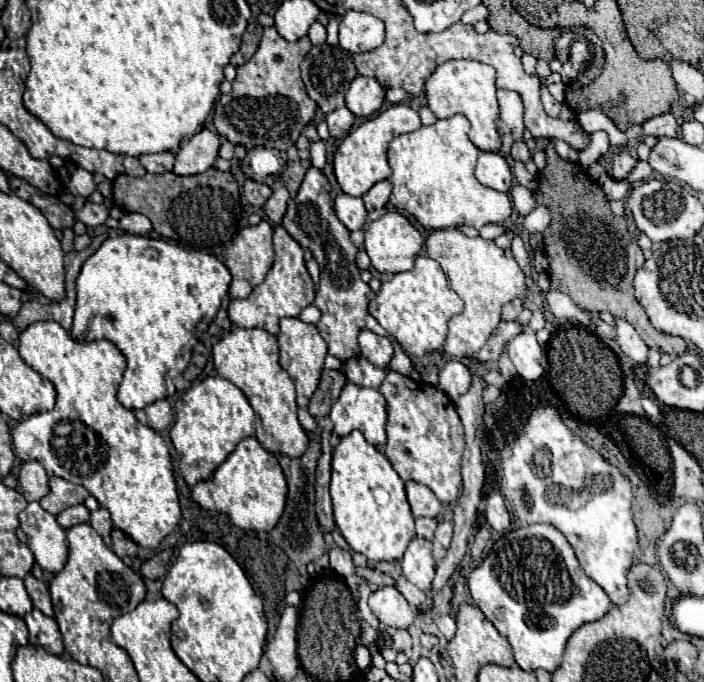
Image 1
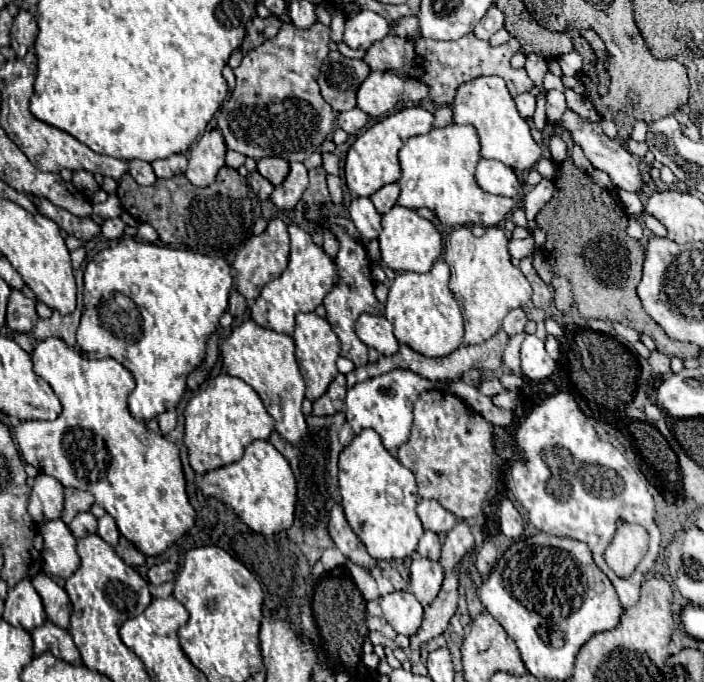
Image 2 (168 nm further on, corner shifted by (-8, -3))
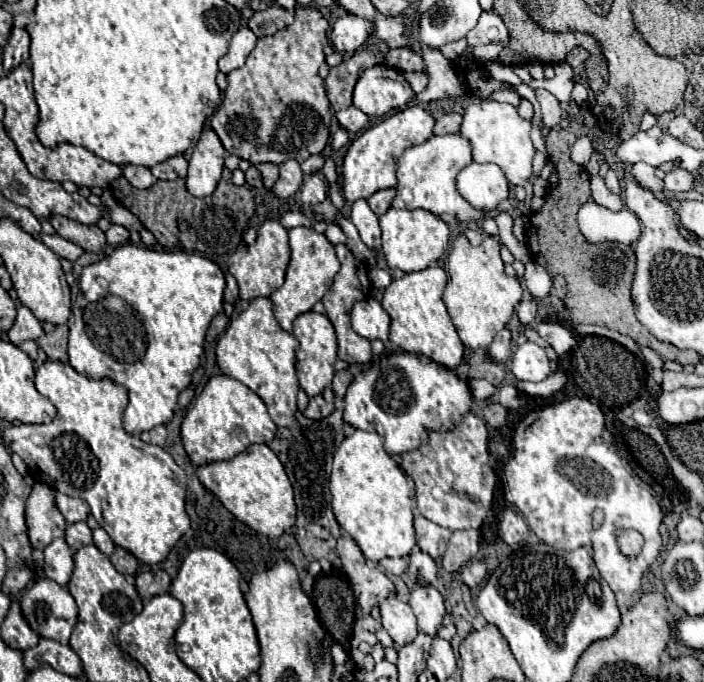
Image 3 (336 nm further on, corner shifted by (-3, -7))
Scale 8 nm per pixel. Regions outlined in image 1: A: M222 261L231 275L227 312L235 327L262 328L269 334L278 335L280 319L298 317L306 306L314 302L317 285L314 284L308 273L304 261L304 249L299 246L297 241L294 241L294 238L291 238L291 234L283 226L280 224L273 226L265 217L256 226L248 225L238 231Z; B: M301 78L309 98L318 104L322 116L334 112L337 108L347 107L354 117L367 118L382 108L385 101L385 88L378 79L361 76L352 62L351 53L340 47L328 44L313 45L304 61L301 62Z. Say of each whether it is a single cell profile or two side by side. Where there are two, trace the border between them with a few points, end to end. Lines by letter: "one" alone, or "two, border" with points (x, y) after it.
A: two, border (274, 226), (272, 228), (274, 259), (263, 279), (246, 297), (228, 300)
B: two, border (358, 74), (349, 83), (344, 93), (345, 106)

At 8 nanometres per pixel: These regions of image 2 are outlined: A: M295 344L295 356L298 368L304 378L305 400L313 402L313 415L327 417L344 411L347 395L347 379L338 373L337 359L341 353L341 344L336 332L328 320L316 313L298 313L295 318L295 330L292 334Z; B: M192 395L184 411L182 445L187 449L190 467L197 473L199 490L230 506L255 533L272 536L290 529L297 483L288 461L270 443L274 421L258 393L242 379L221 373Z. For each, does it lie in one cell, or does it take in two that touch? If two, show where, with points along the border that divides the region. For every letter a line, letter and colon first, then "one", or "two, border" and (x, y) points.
A: two, border (338, 373), (325, 391), (312, 401)
B: two, border (268, 440), (253, 440), (243, 449), (242, 455), (237, 460), (214, 468), (198, 477)

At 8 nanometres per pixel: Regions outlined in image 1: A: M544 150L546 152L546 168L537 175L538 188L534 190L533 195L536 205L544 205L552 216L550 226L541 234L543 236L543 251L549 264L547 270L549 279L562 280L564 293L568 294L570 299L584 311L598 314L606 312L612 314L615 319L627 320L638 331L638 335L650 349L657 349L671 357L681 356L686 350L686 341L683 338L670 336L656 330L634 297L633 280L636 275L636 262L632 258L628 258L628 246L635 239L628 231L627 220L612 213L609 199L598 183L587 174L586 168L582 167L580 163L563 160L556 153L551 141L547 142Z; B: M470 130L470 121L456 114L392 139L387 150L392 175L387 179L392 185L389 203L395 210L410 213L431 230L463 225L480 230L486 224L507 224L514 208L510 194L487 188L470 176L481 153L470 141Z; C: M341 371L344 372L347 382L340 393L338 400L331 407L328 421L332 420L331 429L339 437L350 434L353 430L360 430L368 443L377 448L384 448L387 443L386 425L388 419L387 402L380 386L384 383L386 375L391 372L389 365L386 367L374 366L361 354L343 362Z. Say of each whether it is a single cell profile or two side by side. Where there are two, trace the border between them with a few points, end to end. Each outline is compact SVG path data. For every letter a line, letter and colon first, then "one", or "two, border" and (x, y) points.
A: one
B: one
C: two, border (347, 381), (363, 385), (379, 389)

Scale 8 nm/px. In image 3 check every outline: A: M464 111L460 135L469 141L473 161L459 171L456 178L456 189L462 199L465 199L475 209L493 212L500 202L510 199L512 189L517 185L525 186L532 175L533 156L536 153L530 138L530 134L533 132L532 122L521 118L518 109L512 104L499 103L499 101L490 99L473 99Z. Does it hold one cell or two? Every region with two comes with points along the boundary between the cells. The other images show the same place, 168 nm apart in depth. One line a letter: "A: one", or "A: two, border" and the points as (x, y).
A: two, border (473, 161), (482, 163), (493, 162), (496, 164), (504, 174), (511, 189)

